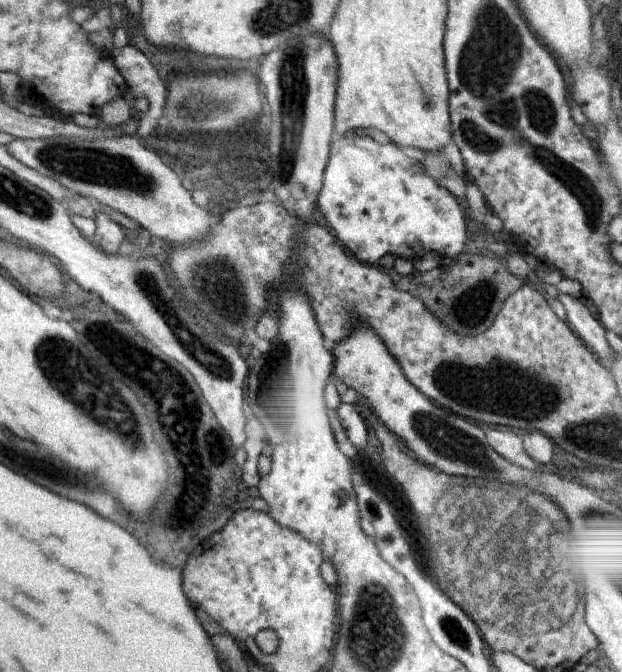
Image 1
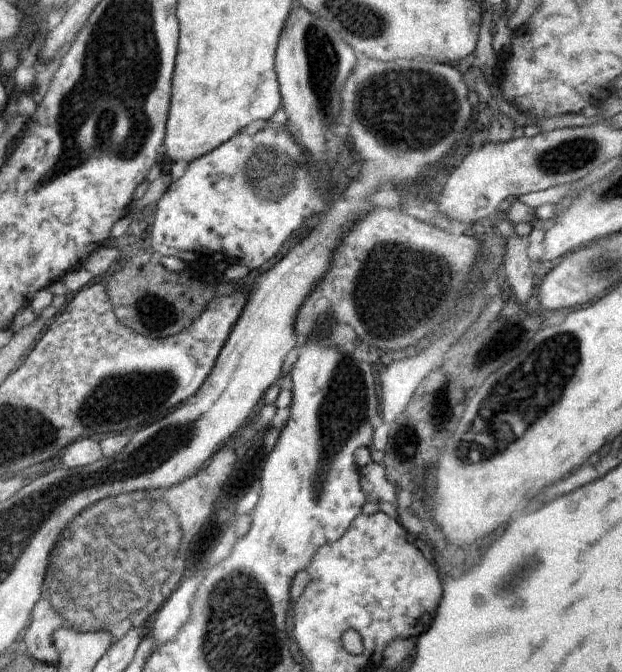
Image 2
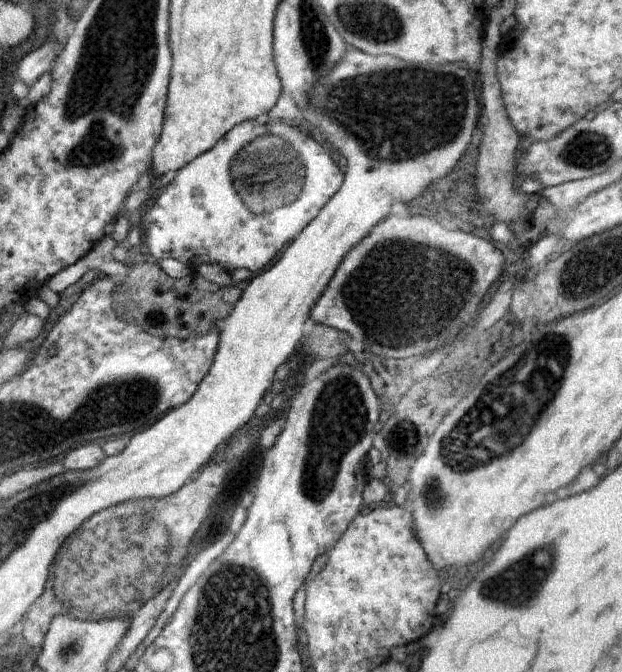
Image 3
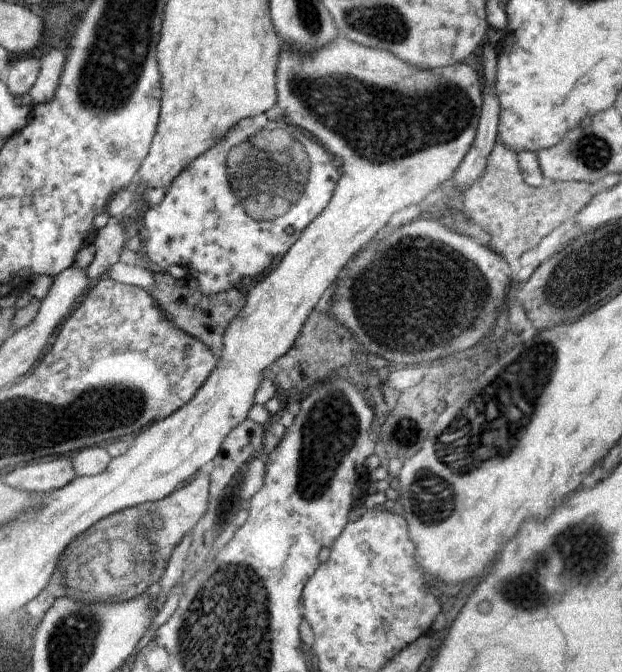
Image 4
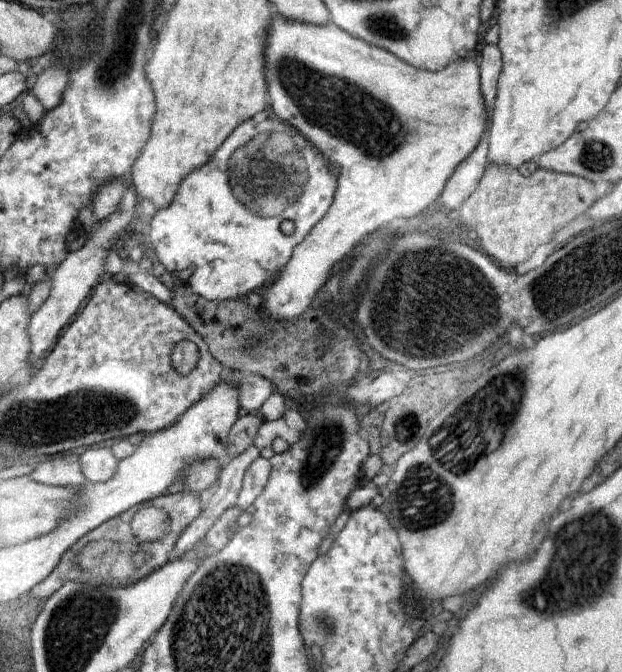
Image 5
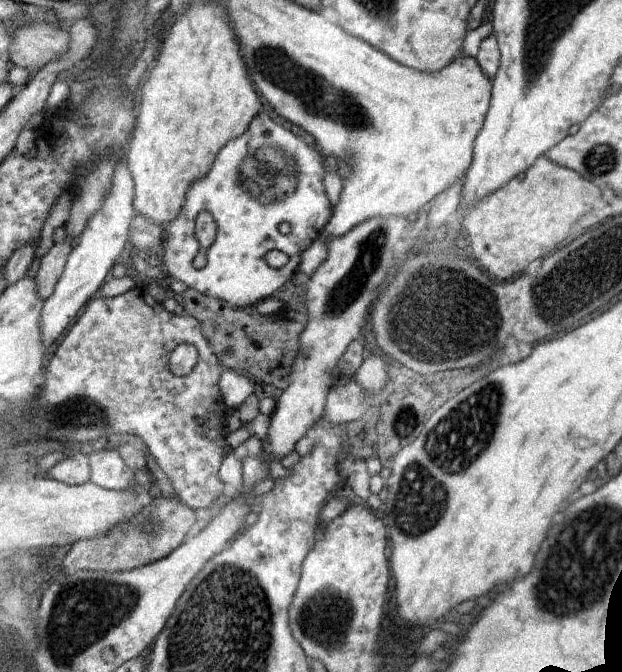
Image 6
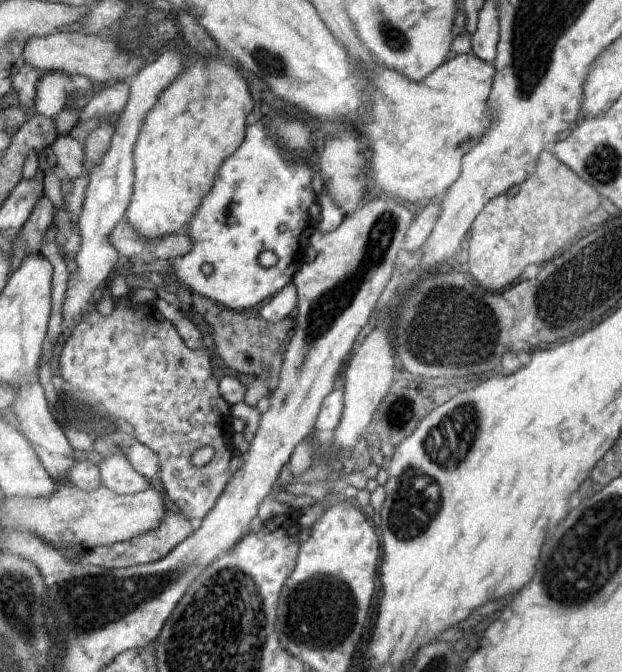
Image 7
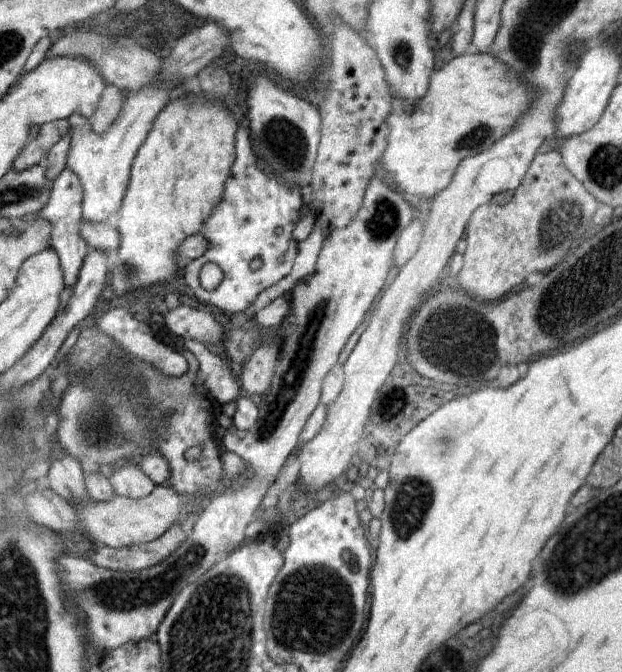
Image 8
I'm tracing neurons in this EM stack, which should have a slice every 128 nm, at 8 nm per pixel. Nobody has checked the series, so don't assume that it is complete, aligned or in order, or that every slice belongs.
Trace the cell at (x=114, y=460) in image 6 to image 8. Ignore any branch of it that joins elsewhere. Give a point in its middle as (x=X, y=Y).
(x=129, y=481)

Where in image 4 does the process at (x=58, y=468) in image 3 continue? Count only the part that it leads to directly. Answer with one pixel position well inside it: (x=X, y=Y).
(x=43, y=478)

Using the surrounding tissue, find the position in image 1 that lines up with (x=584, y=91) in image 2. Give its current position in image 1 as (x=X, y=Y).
(x=37, y=91)

